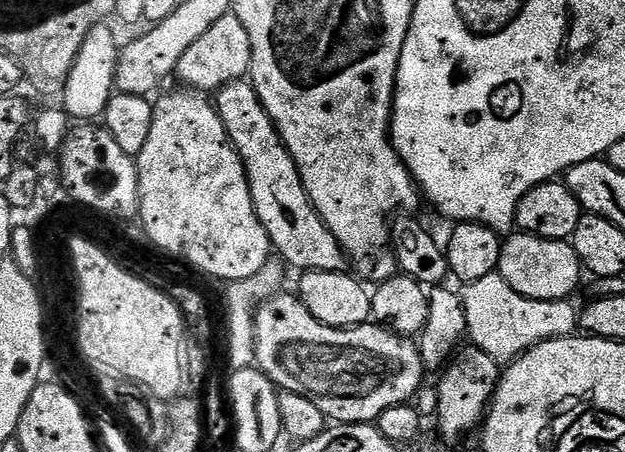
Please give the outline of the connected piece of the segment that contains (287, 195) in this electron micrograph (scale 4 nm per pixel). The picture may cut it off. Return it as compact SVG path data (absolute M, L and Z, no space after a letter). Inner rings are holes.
M251 81L230 82L222 89L215 91L214 105L220 114L222 124L226 128L228 139L232 142L232 147L238 152L238 156L244 165L244 171L248 174L252 203L262 228L266 228L268 239L272 241L273 251L277 255L281 254L279 257L289 267L292 265L296 272L305 270L317 270L318 272L347 271L350 266L347 254L338 244L338 240L334 240L334 232L330 232L330 228L326 228L322 216L318 216L318 212L302 184L302 176L278 132L274 120L270 120L262 100L258 100L258 92L252 87Z

